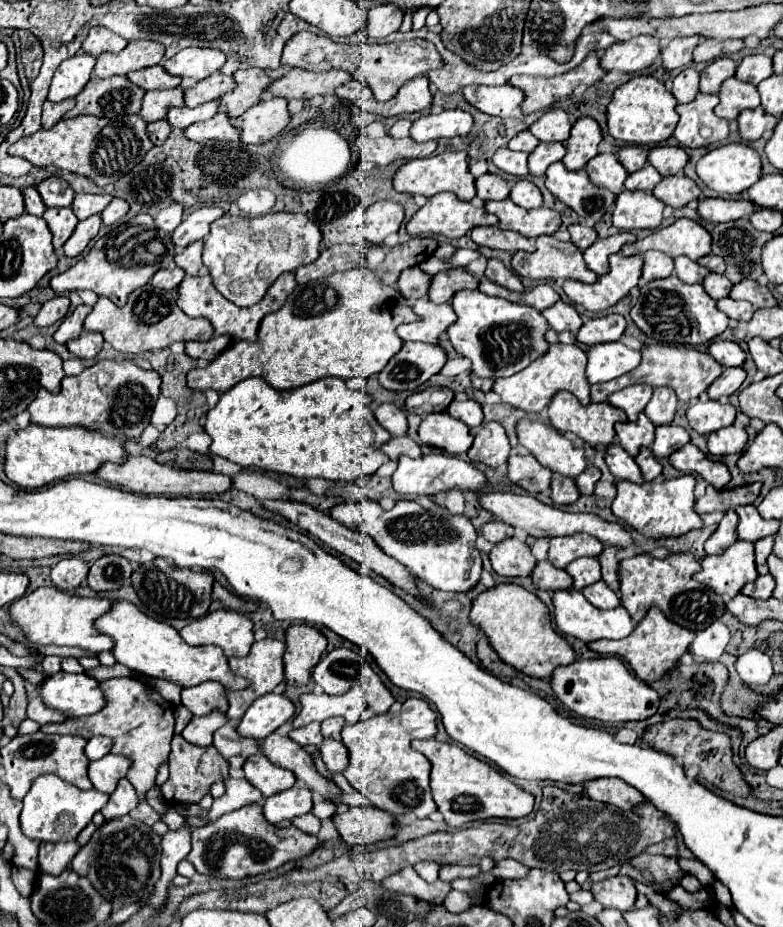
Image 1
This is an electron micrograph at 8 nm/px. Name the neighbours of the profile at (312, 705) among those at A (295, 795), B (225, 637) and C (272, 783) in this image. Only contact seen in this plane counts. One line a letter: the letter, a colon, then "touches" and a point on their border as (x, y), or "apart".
A: apart
B: apart
C: apart

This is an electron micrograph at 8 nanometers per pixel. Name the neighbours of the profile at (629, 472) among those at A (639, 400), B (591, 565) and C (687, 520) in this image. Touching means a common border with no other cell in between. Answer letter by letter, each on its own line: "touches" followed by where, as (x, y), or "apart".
A: apart
B: apart
C: touches (633, 481)

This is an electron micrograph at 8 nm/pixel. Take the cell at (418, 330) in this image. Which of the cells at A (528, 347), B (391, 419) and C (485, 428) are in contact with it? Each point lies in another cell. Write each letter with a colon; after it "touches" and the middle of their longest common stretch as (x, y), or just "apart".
A: touches (455, 313)
B: apart
C: apart

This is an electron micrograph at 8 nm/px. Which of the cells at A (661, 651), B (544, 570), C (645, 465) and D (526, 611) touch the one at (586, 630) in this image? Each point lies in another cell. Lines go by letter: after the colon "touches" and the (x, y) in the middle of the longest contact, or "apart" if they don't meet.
A: touches (613, 639)
B: touches (561, 588)
C: apart
D: touches (559, 632)

